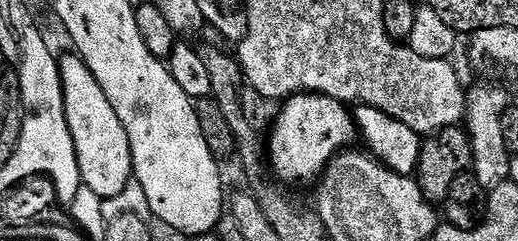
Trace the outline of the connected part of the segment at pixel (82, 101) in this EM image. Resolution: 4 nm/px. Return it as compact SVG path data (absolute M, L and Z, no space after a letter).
M69 53L61 55L58 71L62 77L66 119L74 141L82 184L92 188L92 192L96 192L96 196L100 196L103 200L120 196L120 192L124 192L125 186L132 181L134 173L128 132L124 132L124 124L120 124L120 116L116 116L116 108L108 104L108 96L104 96L104 88L100 88L100 80L92 76L86 61L78 57L77 53Z

